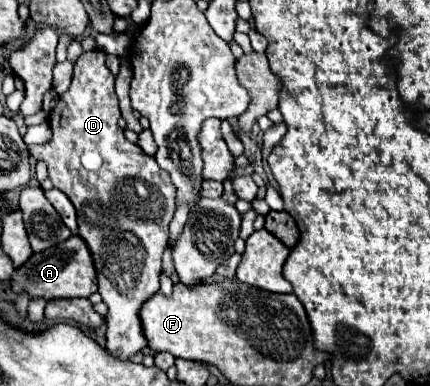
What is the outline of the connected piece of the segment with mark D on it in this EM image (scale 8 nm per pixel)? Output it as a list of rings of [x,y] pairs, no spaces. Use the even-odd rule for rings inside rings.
[[[100,49],[82,53],[74,63],[70,89],[60,95],[56,107],[48,115],[48,123],[54,133],[52,139],[44,145],[28,145],[28,151],[32,159],[46,163],[50,181],[56,189],[68,195],[78,211],[78,235],[92,249],[94,265],[98,271],[98,293],[108,305],[106,349],[118,359],[128,359],[148,345],[142,329],[140,309],[160,289],[160,259],[168,245],[168,223],[176,211],[176,187],[172,185],[168,173],[158,167],[154,157],[146,155],[142,149],[138,149],[138,145],[124,137],[124,129],[118,127],[118,119],[118,97],[114,93],[114,75],[106,67],[106,53]],[[110,245],[118,247],[118,253],[108,253],[106,249]]]

